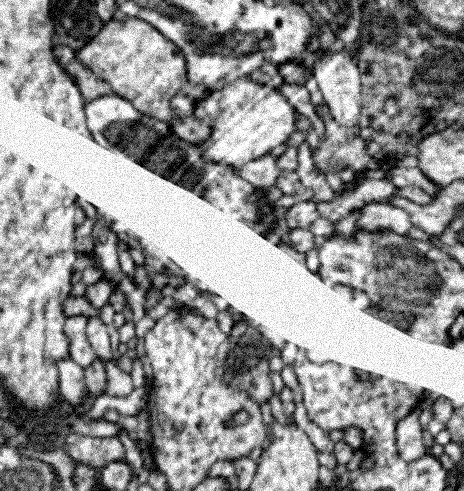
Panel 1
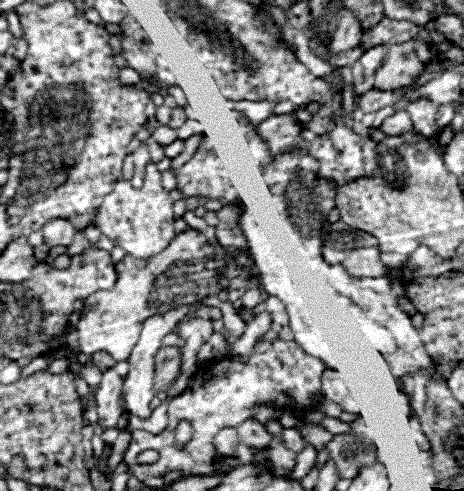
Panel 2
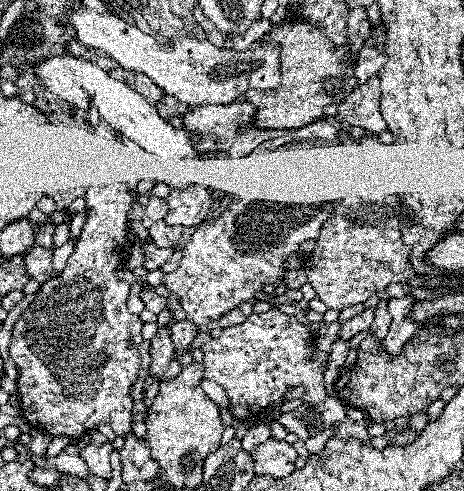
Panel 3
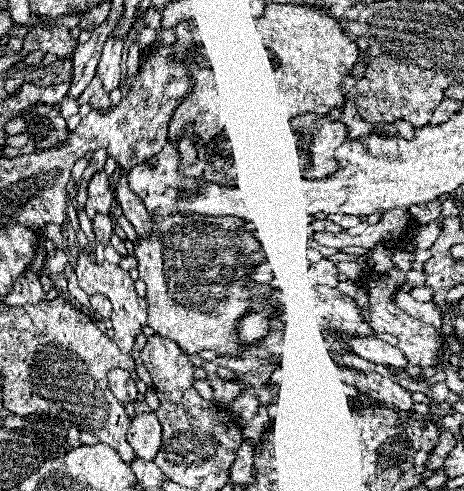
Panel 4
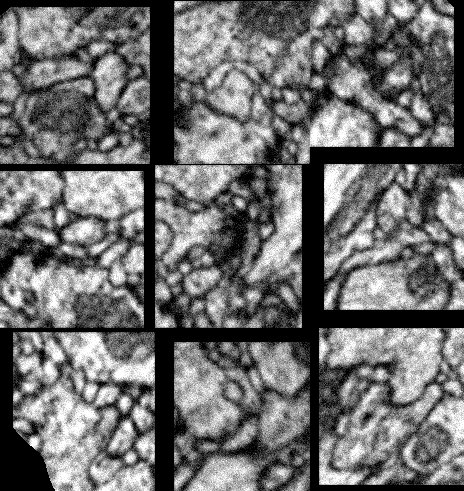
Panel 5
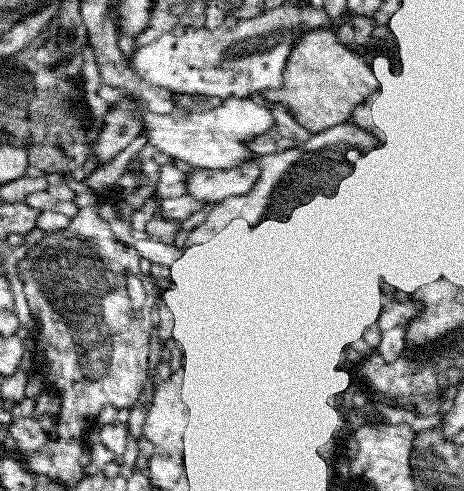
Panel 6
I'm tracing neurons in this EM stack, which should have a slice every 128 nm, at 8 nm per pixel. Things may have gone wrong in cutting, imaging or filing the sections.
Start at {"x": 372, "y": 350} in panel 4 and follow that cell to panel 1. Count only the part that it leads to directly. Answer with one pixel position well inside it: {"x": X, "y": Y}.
{"x": 205, "y": 194}

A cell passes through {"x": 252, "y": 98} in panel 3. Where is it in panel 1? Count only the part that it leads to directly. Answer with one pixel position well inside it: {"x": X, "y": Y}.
{"x": 141, "y": 66}

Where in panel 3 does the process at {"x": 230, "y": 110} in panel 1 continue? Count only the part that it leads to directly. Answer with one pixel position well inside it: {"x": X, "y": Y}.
{"x": 75, "y": 82}

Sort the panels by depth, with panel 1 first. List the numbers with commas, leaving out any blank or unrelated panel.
1, 6, 3, 5, 2, 4

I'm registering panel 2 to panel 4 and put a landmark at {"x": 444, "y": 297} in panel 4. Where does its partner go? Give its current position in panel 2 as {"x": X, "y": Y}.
{"x": 235, "y": 462}

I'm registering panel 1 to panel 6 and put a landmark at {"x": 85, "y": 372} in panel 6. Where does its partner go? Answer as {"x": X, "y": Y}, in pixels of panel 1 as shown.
{"x": 377, "y": 399}

